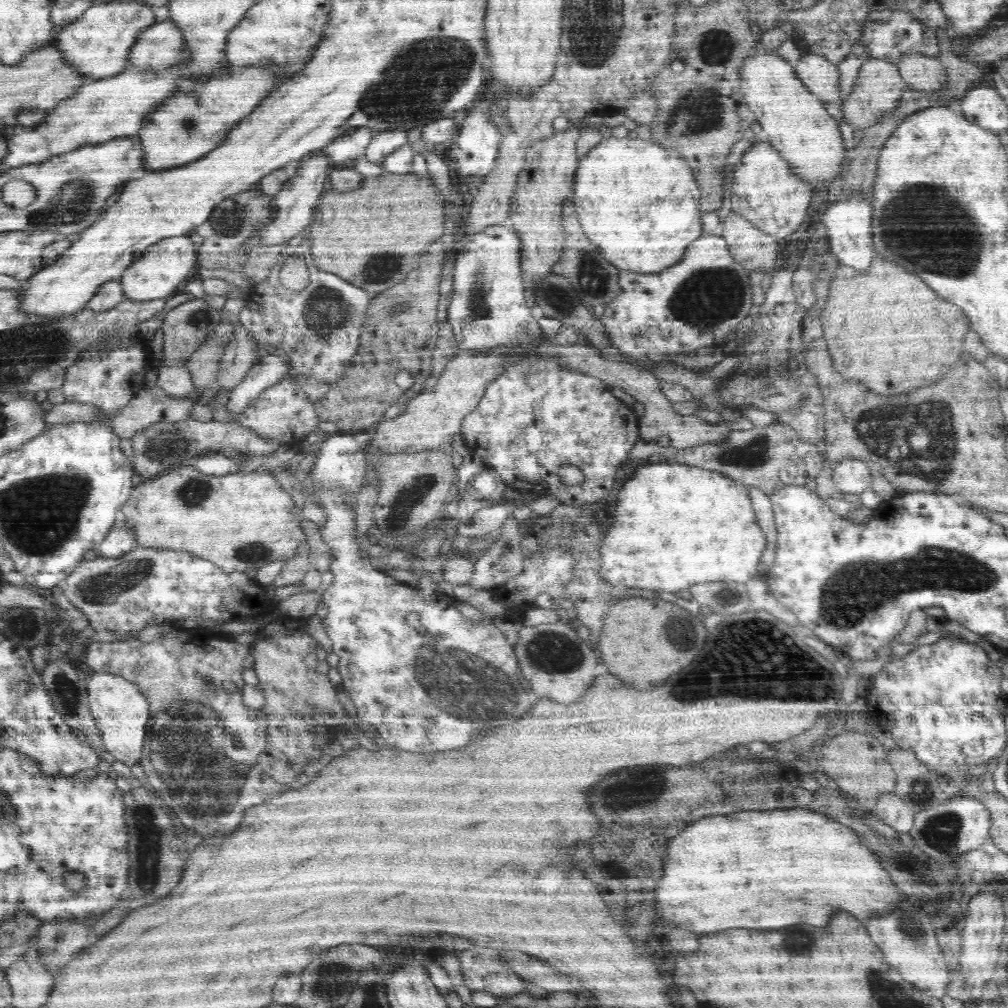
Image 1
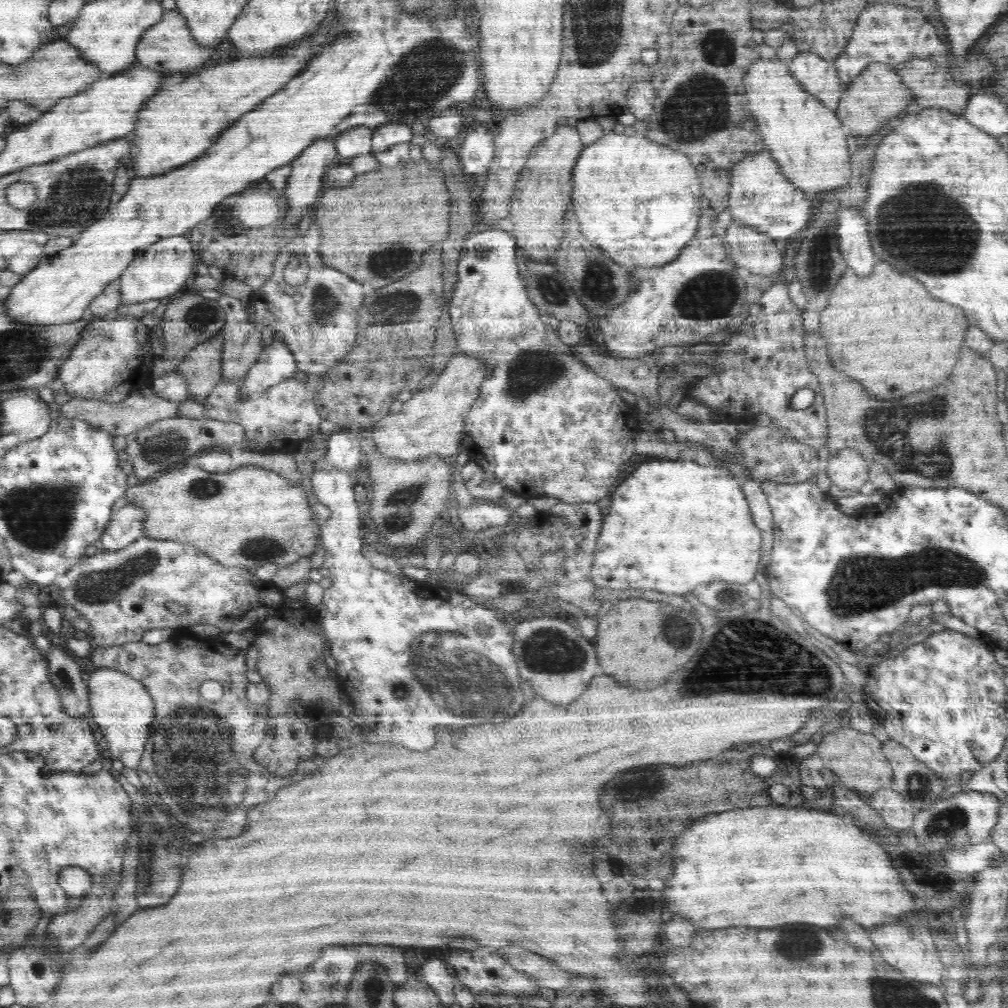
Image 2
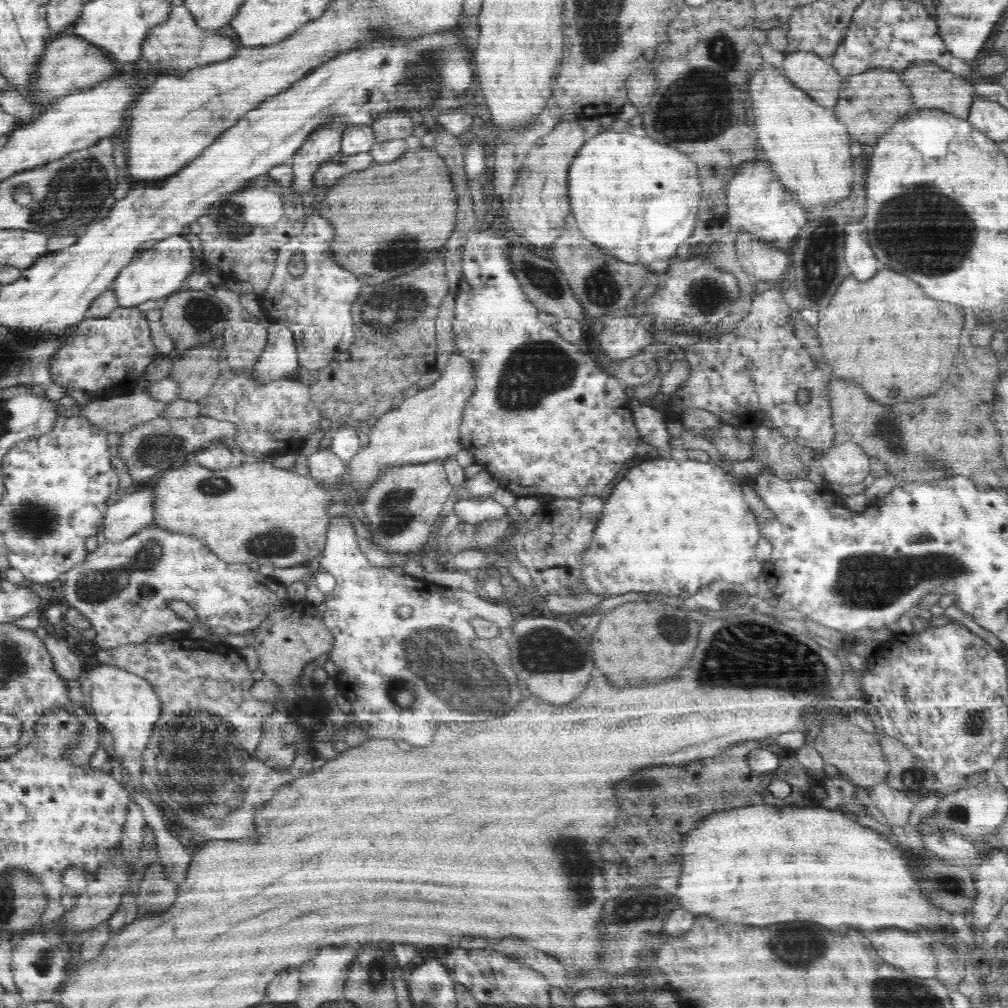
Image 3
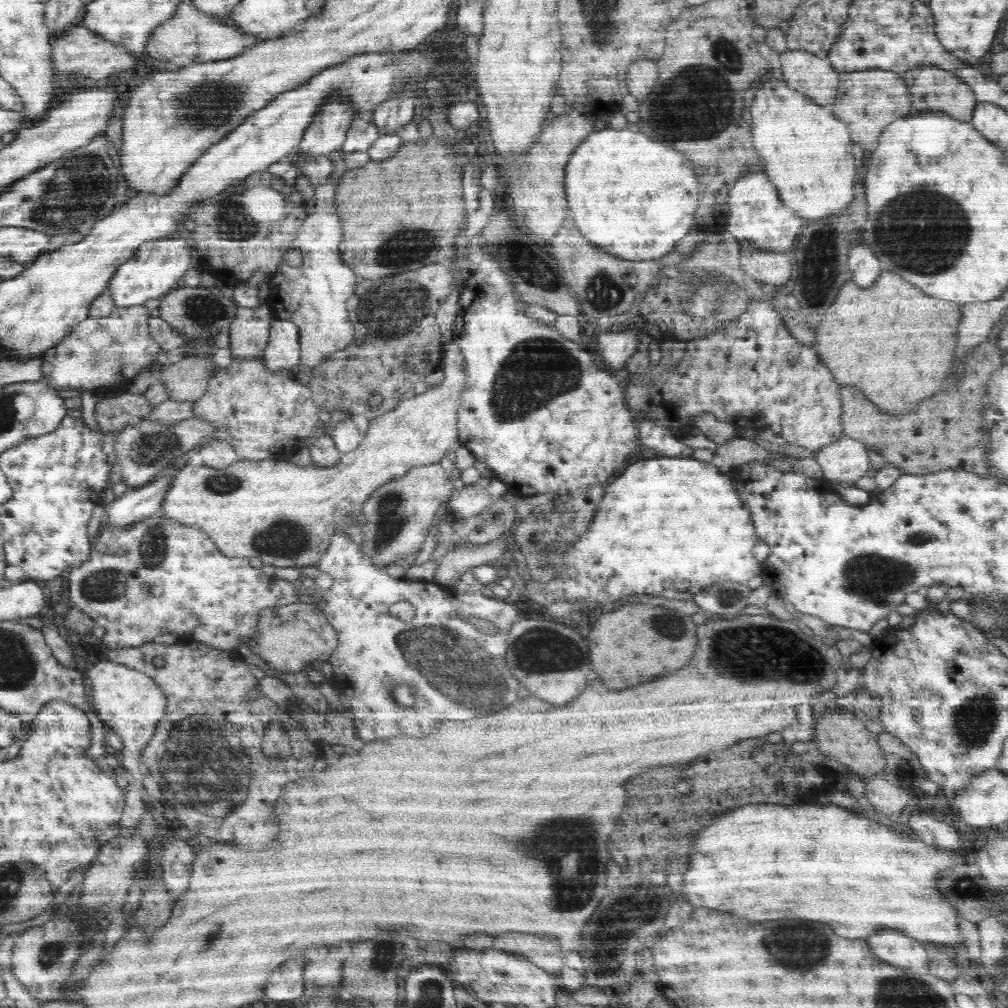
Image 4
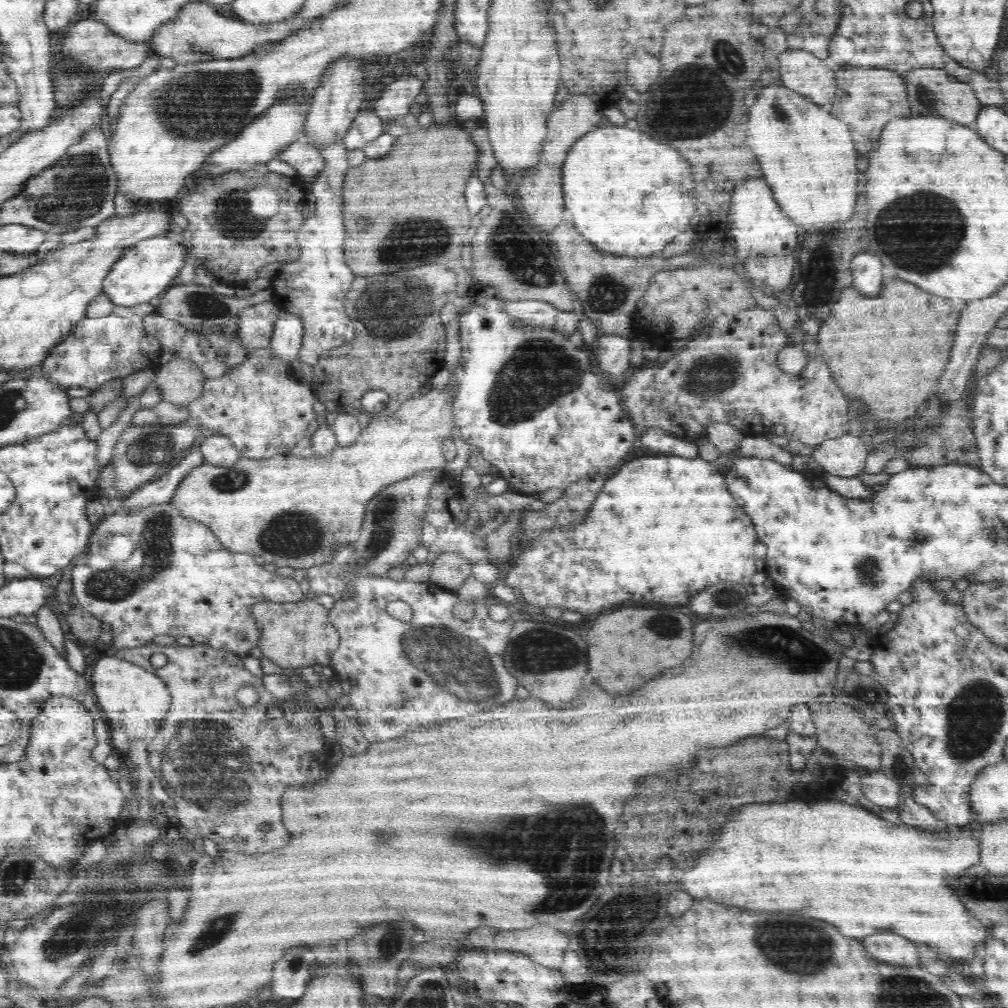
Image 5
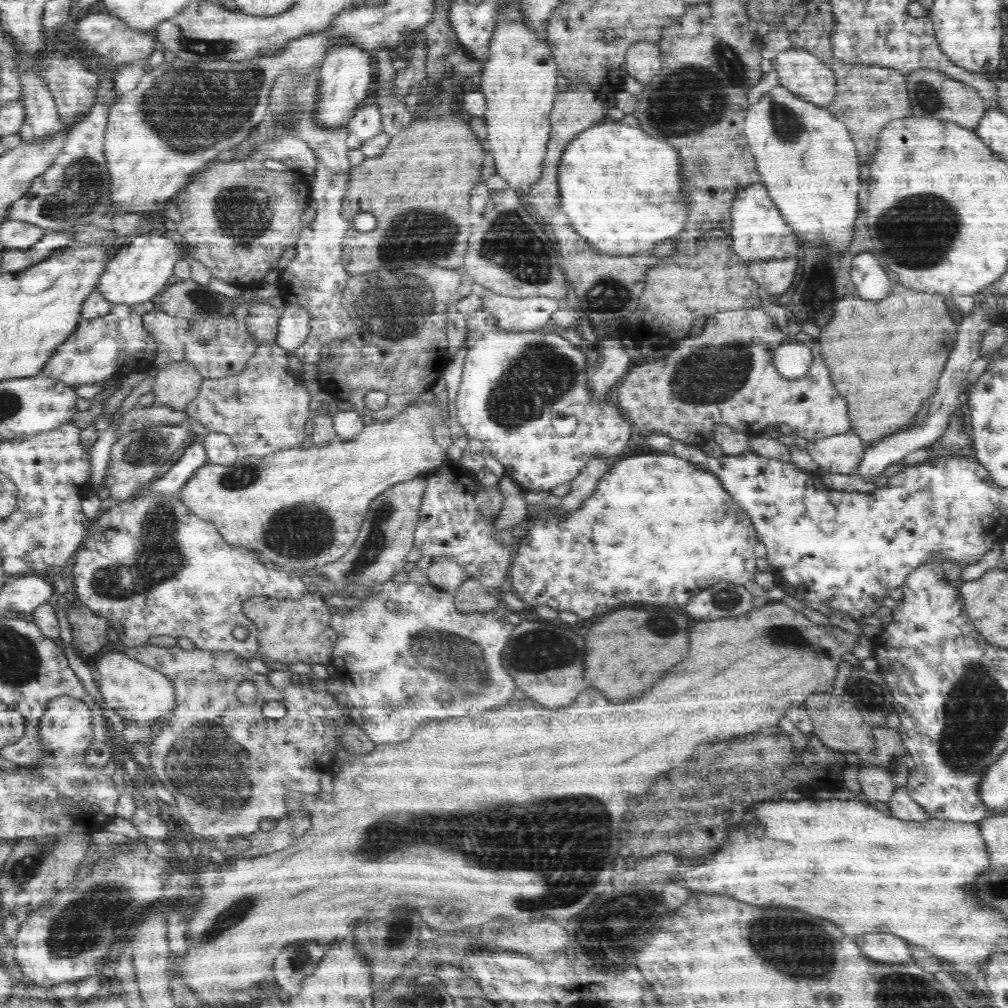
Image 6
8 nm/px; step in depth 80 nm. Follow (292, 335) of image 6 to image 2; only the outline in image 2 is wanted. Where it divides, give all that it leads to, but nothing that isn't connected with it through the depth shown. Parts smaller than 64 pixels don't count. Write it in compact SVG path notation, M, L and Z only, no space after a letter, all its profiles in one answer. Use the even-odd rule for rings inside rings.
M277 336L273 338L273 344L264 348L258 362L247 372L241 386L241 400L261 394L267 387L298 375L296 360L290 349Z

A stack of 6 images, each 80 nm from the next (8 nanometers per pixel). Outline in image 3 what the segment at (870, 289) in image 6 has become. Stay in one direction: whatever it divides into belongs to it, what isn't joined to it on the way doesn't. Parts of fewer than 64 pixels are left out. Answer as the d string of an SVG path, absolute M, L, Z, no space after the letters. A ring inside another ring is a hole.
M850 222L845 232L844 252L848 268L852 270L852 276L860 282L870 280L878 268L882 268L882 264L876 260L876 256L872 254L868 240L866 240L866 232L864 226L860 222Z

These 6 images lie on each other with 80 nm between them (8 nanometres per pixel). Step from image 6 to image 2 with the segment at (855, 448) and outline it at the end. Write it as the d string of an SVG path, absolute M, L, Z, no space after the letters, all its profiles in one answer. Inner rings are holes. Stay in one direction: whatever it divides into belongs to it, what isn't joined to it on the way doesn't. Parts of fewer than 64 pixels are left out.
M851 448L840 450L836 456L830 455L829 461L823 464L834 484L836 493L859 491L869 480L870 465L869 458Z

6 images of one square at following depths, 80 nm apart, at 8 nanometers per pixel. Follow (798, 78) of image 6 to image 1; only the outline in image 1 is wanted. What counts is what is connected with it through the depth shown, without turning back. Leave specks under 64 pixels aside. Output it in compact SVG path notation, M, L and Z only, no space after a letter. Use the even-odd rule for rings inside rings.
M804 52L794 70L804 87L823 103L839 102L841 90L837 64L822 55Z

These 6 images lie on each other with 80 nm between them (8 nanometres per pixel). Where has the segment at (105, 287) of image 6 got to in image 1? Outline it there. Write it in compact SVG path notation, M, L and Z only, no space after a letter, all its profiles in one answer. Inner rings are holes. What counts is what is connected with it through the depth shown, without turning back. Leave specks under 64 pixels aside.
M186 235L159 240L137 256L128 266L121 279L123 294L128 300L166 299L187 283L190 272L196 268L197 246Z

